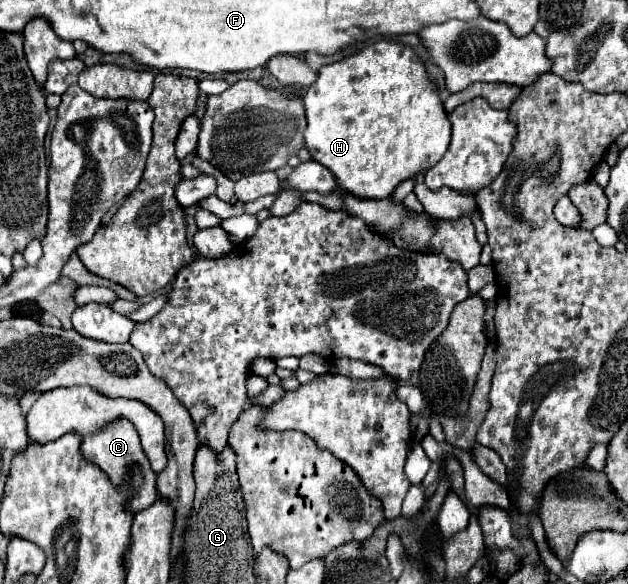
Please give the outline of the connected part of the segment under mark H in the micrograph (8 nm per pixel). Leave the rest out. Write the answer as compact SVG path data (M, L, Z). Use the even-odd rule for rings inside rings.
M396 40L374 42L339 63L323 65L317 81L305 89L303 103L307 113L307 129L303 139L309 155L335 175L343 193L357 199L389 197L401 181L433 167L449 147L451 123L437 89L427 79L427 71L413 49Z

